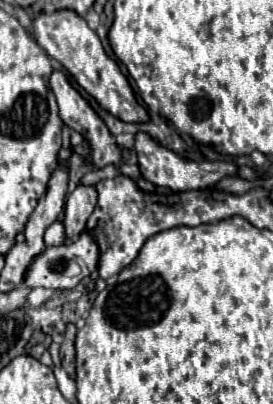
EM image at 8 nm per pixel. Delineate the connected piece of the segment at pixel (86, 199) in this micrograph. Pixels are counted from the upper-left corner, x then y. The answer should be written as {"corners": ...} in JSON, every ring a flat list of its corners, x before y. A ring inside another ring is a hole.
{"corners":[[78,185,68,195,68,201,66,201,66,207,64,207,66,243,74,243,74,239,78,239,78,235,86,227,86,221,96,207,96,197,98,197,98,193,96,193,94,185,92,187]]}

